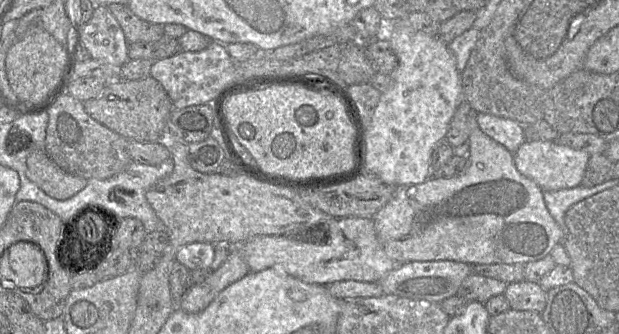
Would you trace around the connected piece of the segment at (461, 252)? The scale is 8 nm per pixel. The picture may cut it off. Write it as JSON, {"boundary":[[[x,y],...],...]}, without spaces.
{"boundary":[[[470,109],[468,115],[469,138],[468,138],[468,168],[463,175],[445,178],[444,176],[432,176],[420,184],[408,184],[397,188],[394,196],[374,215],[373,222],[377,238],[386,254],[397,263],[451,260],[464,262],[470,265],[476,264],[526,264],[537,261],[548,255],[557,243],[562,243],[564,233],[554,218],[549,213],[544,199],[543,190],[531,179],[521,174],[513,159],[513,153],[507,150],[479,128],[477,112]]]}

